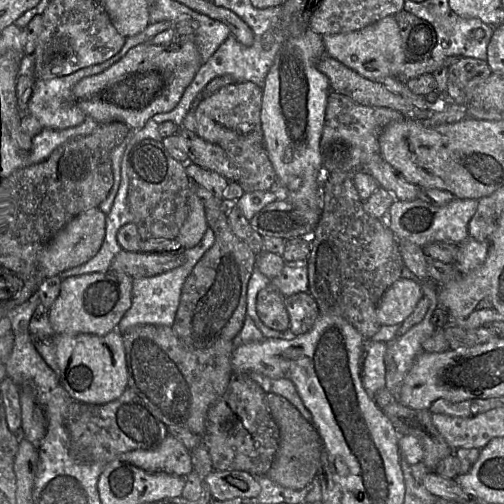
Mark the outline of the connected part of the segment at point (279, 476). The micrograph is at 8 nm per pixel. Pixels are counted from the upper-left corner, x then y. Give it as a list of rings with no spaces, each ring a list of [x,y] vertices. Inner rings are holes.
[[[266,393],[265,400],[280,430],[278,450],[266,476],[286,488],[306,488],[321,469],[322,439],[314,425],[307,421],[289,400],[275,393]]]

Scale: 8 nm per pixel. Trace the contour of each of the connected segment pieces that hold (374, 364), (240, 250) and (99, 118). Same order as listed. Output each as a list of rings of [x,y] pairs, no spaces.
[[[366,341],[362,362],[362,382],[365,390],[374,396],[386,385],[386,366],[384,357],[387,344],[385,342]]]
[[[205,208],[205,214],[209,227],[214,231],[215,241],[187,276],[171,326],[184,343],[197,349],[209,348],[218,341],[233,340],[238,335],[247,315],[248,285],[257,260],[257,255],[252,249],[233,233],[227,211]]]
[[[177,36],[163,45],[147,41],[130,49],[105,71],[80,80],[72,93],[80,110],[98,124],[120,122],[138,130],[154,115],[178,105],[202,64],[193,36]]]

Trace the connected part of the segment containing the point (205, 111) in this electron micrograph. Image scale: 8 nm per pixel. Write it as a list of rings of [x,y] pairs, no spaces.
[[[251,81],[223,86],[211,96],[204,98],[194,109],[196,134],[204,140],[218,145],[250,133],[257,133],[263,137],[261,124],[262,96],[262,87]]]

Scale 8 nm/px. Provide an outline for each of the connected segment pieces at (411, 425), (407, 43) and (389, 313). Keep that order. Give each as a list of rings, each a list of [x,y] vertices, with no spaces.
[[[395,401],[381,409],[389,418],[399,435],[415,436],[421,442],[424,455],[422,462],[429,469],[455,452],[432,422],[429,409],[415,409]]]
[[[404,9],[396,13],[394,17],[400,30],[406,62],[431,58],[437,42],[433,26]]]
[[[401,277],[383,294],[376,311],[380,325],[400,325],[424,296],[421,281]]]

